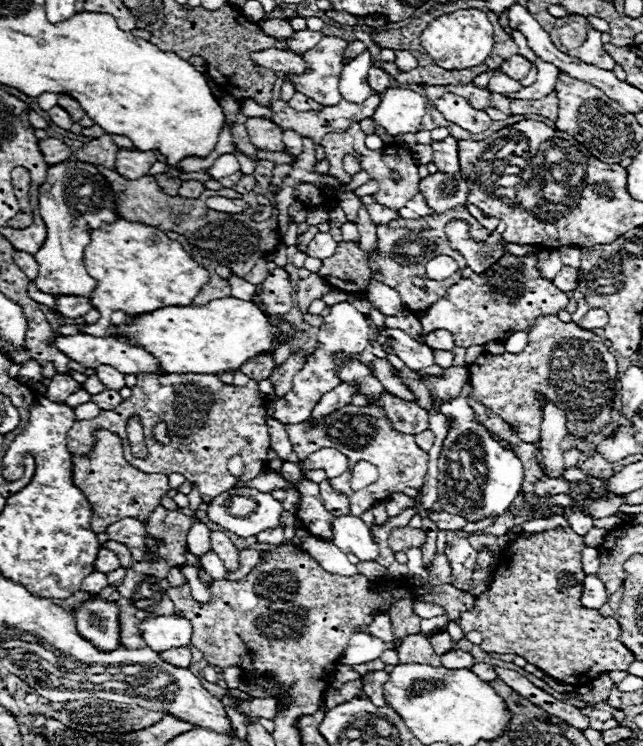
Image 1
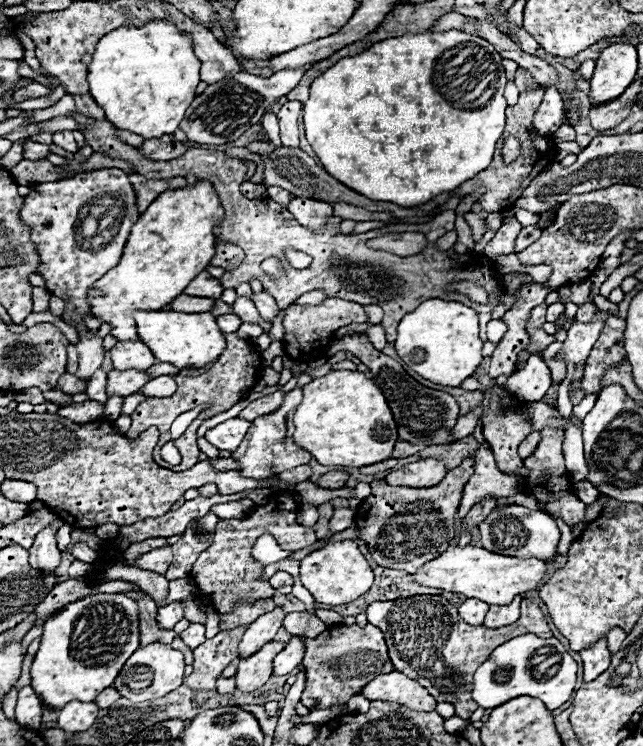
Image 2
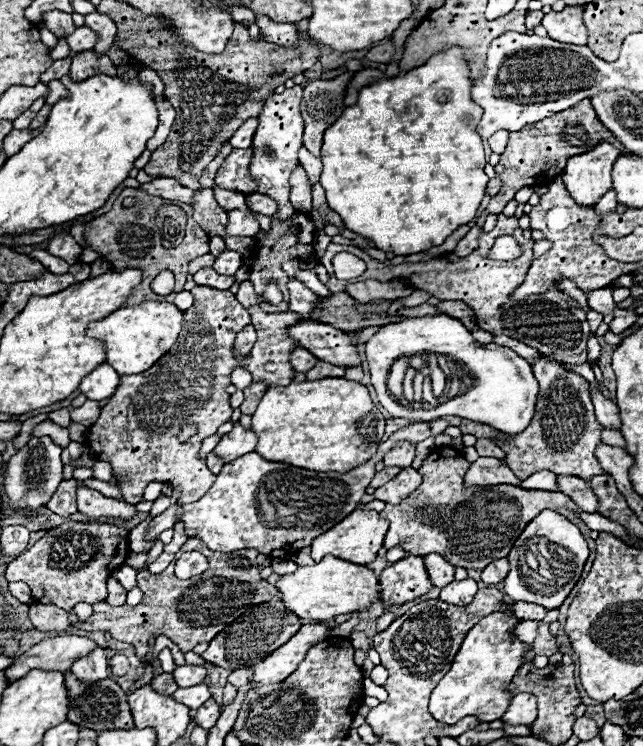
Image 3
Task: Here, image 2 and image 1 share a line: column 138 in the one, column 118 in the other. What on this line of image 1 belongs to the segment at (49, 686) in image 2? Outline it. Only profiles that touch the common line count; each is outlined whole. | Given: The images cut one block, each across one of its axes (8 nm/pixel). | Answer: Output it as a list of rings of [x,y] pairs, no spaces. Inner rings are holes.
[[[94,596],[94,600],[80,606],[76,612],[76,628],[100,650],[116,650],[118,642],[118,608],[114,602]]]

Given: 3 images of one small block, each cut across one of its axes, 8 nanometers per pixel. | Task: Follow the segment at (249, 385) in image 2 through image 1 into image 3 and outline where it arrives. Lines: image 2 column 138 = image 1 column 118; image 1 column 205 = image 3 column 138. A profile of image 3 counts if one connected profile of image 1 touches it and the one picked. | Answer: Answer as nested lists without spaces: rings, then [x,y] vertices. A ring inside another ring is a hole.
[[[196,286],[190,292],[194,306],[184,312],[184,332],[180,332],[180,340],[176,340],[172,352],[162,356],[146,372],[122,376],[120,388],[108,398],[108,404],[86,438],[98,460],[112,464],[114,476],[128,478],[120,488],[124,500],[130,504],[142,500],[144,488],[150,482],[182,486],[178,502],[188,504],[200,500],[216,480],[216,474],[200,458],[200,444],[232,418],[234,408],[230,406],[226,388],[230,386],[232,370],[242,368],[242,362],[248,360],[248,354],[234,356],[234,340],[250,324],[250,314],[228,290],[220,292],[216,288]],[[188,424],[196,424],[196,434],[180,442],[178,434]]]

